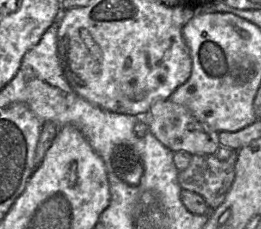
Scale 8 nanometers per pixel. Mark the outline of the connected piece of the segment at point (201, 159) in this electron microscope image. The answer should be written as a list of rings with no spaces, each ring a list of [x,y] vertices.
[[[237,151],[226,161],[220,161],[215,155],[193,155],[189,166],[179,172],[179,184],[182,189],[202,196],[210,210],[216,209],[232,186],[237,160]]]

